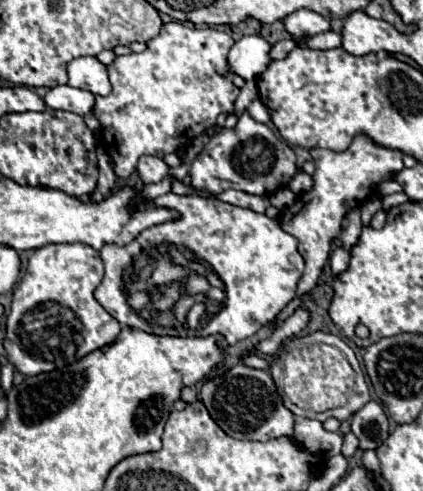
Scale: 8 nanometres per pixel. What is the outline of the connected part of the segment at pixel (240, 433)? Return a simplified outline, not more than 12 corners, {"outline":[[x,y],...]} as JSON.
{"outline":[[238,364],[200,398],[236,440],[292,436],[272,376]]}

